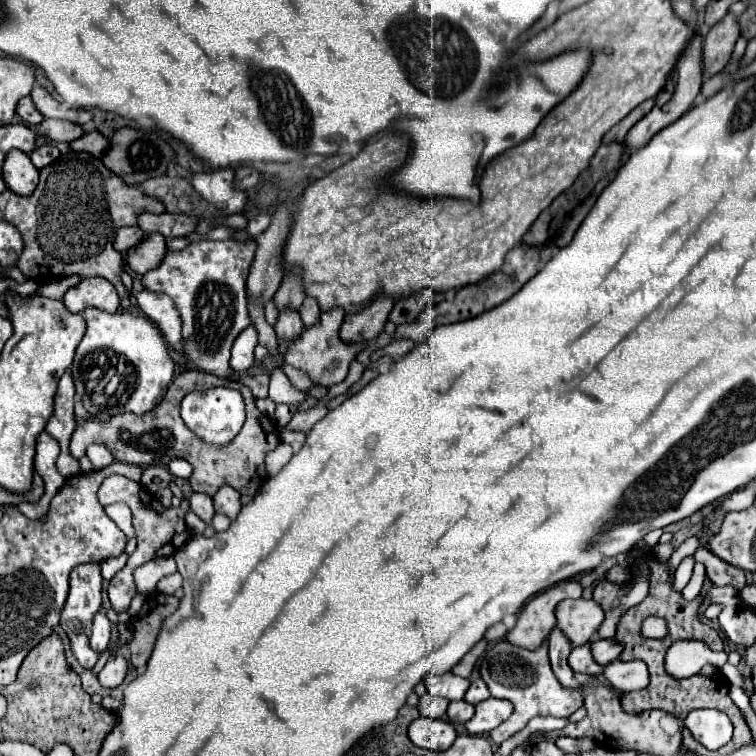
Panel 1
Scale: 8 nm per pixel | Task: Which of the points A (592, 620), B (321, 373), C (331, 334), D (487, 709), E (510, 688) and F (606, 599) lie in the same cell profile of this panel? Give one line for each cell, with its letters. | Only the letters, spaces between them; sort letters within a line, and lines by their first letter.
A
B C
D
E
F

